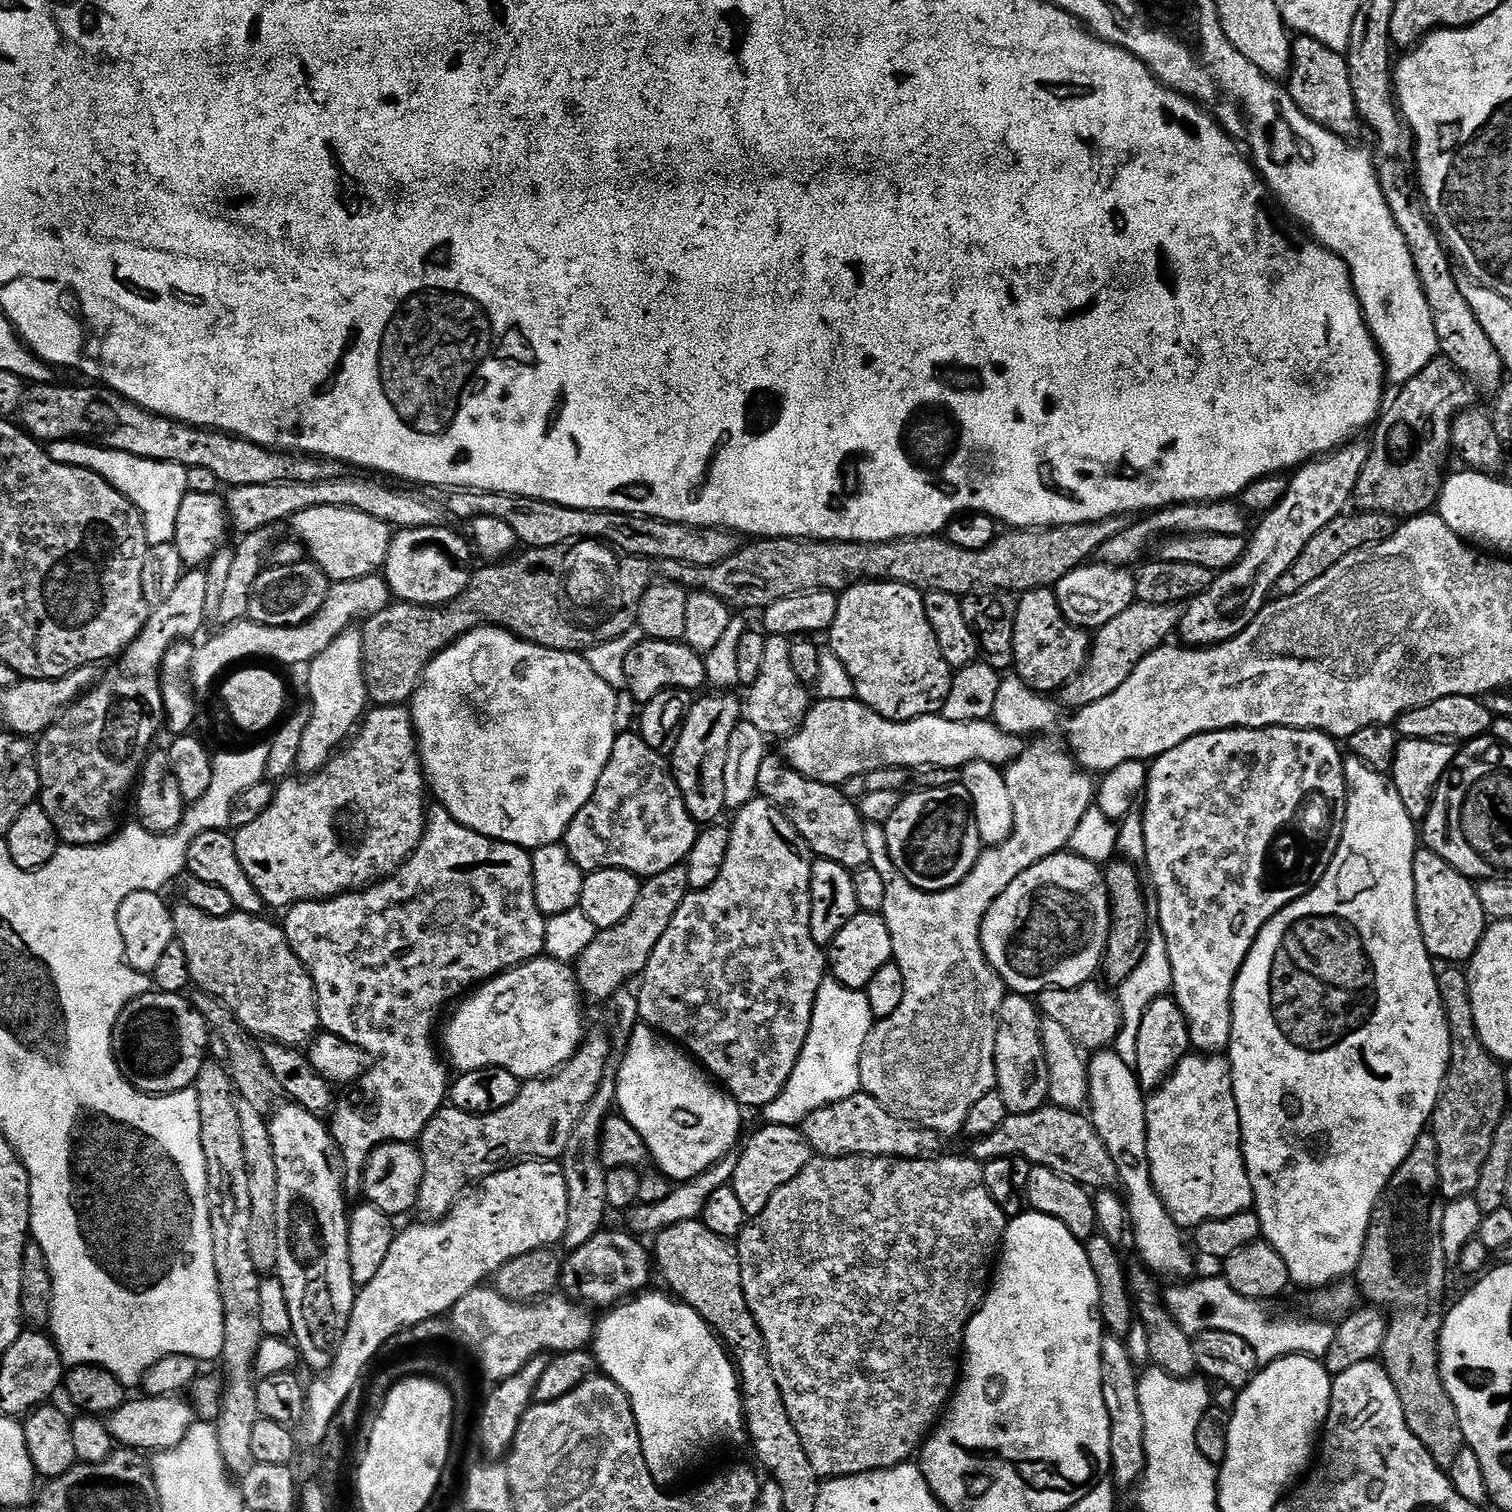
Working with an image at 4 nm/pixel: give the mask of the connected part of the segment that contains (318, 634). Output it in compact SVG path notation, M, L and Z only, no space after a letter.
M373 574L357 580L335 581L328 589L326 602L322 602L322 610L318 610L316 617L307 624L283 628L282 626L262 626L258 622L247 619L221 627L219 629L221 632L217 636L210 637L204 645L201 643L197 647L190 669L191 687L199 690L199 688L210 687L212 683L215 685L233 666L241 662L255 661L252 660L255 656L261 656L264 659L261 661L264 662L277 660L280 664L307 666L314 658L318 658L318 654L322 654L322 650L326 650L326 646L330 646L330 642L334 642L334 638L338 638L338 634L351 629L356 624L355 620L357 622L367 620L369 616L387 608L393 600L387 580L383 575Z

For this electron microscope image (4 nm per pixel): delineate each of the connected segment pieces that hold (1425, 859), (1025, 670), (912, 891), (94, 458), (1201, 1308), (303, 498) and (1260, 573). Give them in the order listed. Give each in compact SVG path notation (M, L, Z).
M1427 846L1417 847L1414 854L1414 894L1416 895L1418 922L1429 956L1437 956L1448 961L1449 965L1460 966L1471 960L1472 955L1476 953L1484 937L1484 929L1490 923L1488 917L1484 915L1482 902L1478 898L1476 889L1477 885L1458 870L1454 870L1454 866L1446 862L1446 858L1434 854Z
M1035 588L1019 593L1014 618L1014 675L1026 686L1041 694L1059 693L1070 678L1084 669L1088 653L1092 651L1093 637L1087 631L1074 626L1062 614L1055 591Z
M1025 747L1020 755L1003 769L1006 778L1006 790L1010 794L1010 803L1014 806L1014 830L1010 834L1010 838L1006 838L1006 842L985 847L980 853L974 870L970 870L970 874L966 874L966 878L962 878L962 882L958 882L958 886L953 888L947 888L941 892L923 892L915 888L910 882L906 882L906 878L898 870L898 866L894 866L894 862L890 858L890 850L886 846L886 834L883 827L869 823L864 825L866 846L870 846L870 867L878 870L878 874L882 874L882 882L886 882L886 902L882 915L890 930L892 960L898 966L898 970L902 970L902 982L906 982L906 994L902 994L902 1006L898 1006L898 1010L894 1010L894 1014L890 1014L890 1018L876 1020L873 1023L872 1033L866 1038L866 1046L862 1050L862 1058L860 1059L860 1087L869 1096L872 1096L878 1102L882 1102L882 1106L886 1106L886 1110L890 1114L894 1114L910 1124L929 1128L931 1132L938 1132L944 1138L948 1138L951 1132L959 1133L966 1122L966 1114L970 1114L970 1106L974 1106L974 1102L978 1102L978 1098L994 1091L996 1086L998 1010L1004 1001L1006 989L1003 978L988 965L986 954L982 950L982 942L980 941L982 922L986 918L990 906L998 898L998 894L1002 894L1002 890L1006 890L1006 886L1010 886L1010 882L1014 882L1014 878L1018 878L1018 874L1030 870L1030 866L1034 866L1038 862L1042 862L1046 858L1056 855L1057 852L1063 852L1068 848L1070 838L1074 838L1074 830L1078 830L1078 822L1082 822L1082 816L1094 804L1097 785L1094 783L1093 777L1085 772L1079 763L1074 762L1073 757L1067 751L1065 752L1059 752L1056 748Z
M79 438L53 440L47 445L47 450L48 456L54 458L54 462L90 470L102 477L107 484L117 488L140 511L149 545L170 544L175 541L178 509L182 507L182 498L189 492L186 482L187 468L174 462L158 462L138 458L134 454L116 452L113 448L102 448L95 442L85 442Z
M1219 1275L1208 1276L1205 1280L1193 1279L1185 1288L1172 1288L1163 1293L1162 1299L1168 1313L1182 1326L1187 1336L1193 1338L1204 1332L1225 1332L1238 1334L1250 1350L1254 1350L1261 1365L1270 1364L1281 1356L1315 1356L1323 1358L1334 1342L1335 1327L1328 1322L1308 1320L1272 1320L1265 1305L1259 1300L1247 1300L1231 1288Z
M327 480L317 484L294 482L293 484L267 484L266 486L238 486L228 488L226 494L226 515L237 533L253 532L263 528L272 528L283 522L291 521L302 510L314 506L342 506L362 510L370 517L386 521L391 527L425 528L430 525L441 525L446 518L445 511L439 503L432 503L410 492L400 492L386 488L374 482L364 480Z
M1349 442L1295 469L1282 502L1278 502L1274 510L1263 513L1261 520L1264 521L1257 526L1256 533L1255 528L1251 533L1243 558L1233 568L1219 573L1205 592L1187 601L1178 629L1178 636L1187 647L1215 648L1242 634L1269 603L1278 578L1282 578L1282 574L1294 566L1294 558L1306 550L1306 542L1310 542L1322 526L1330 526L1334 518L1345 515L1347 508L1344 507L1353 503L1358 478L1370 451L1367 443L1356 443L1360 442Z

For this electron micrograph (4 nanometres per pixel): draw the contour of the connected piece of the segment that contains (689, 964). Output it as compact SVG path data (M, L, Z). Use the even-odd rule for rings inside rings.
M763 798L751 800L749 804L739 808L735 816L736 821L730 824L730 846L726 850L726 862L722 862L722 870L718 878L714 878L714 882L708 888L689 891L682 906L678 906L678 914L674 914L674 922L670 922L666 934L662 934L658 946L654 946L654 954L650 954L650 962L646 962L643 973L639 977L640 988L638 987L636 1001L638 1016L643 1023L687 1049L719 1081L723 1091L727 1092L737 1104L745 1109L760 1110L771 1100L778 1098L790 1074L794 1074L794 1066L806 1046L806 1038L810 1034L810 1022L814 1014L814 1002L818 998L818 990L824 985L826 979L826 952L821 944L814 942L814 934L810 930L814 857L802 834L798 834L798 830L794 830L790 821L769 800Z

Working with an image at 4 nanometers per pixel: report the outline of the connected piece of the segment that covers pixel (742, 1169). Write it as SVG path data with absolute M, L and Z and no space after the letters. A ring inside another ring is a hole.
M765 1123L748 1140L744 1149L738 1152L738 1166L732 1175L730 1187L738 1194L738 1202L742 1202L742 1210L746 1210L749 1218L762 1214L770 1202L770 1198L786 1182L790 1182L814 1158L812 1147L806 1142L803 1131L790 1124Z

